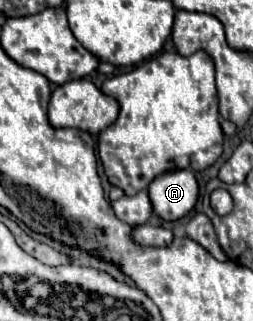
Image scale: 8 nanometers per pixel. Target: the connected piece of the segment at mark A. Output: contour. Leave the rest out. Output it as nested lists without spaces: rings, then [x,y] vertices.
[[[175,169],[155,177],[149,185],[149,199],[153,211],[163,221],[177,221],[185,217],[197,203],[199,185],[191,169]]]

